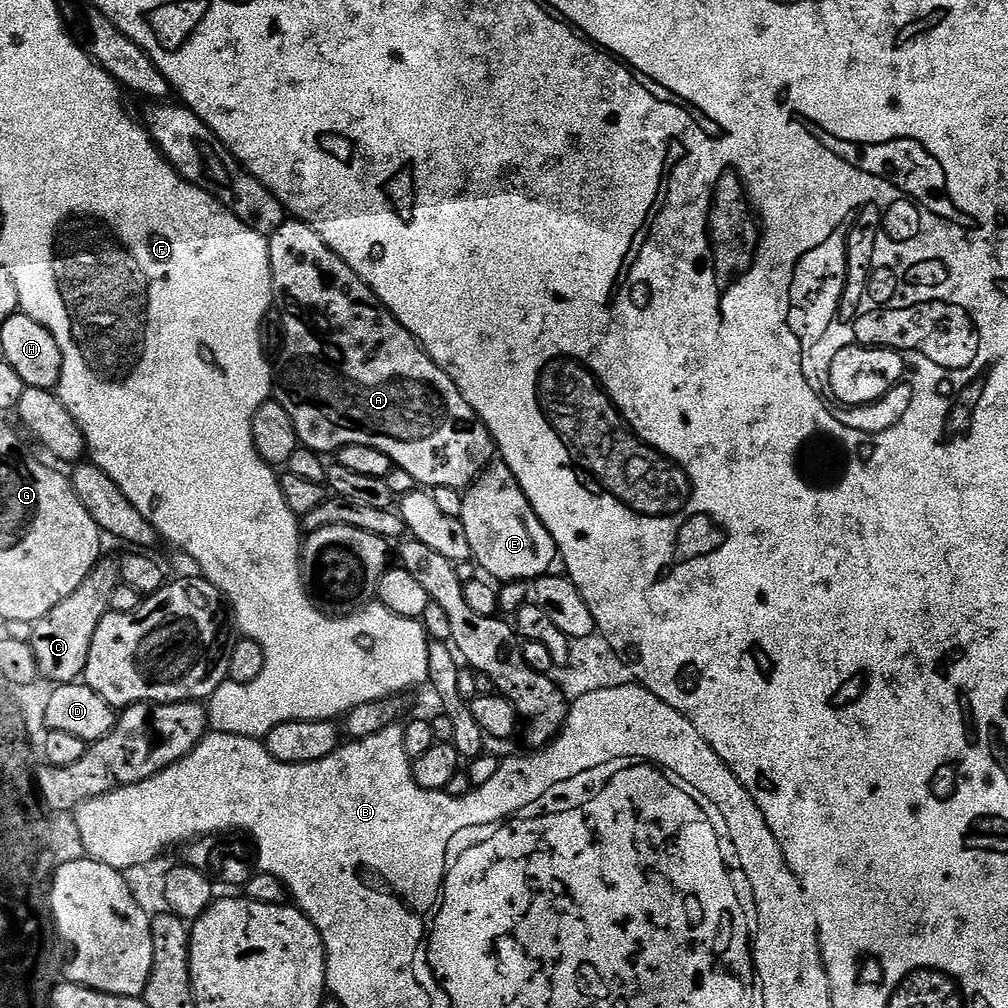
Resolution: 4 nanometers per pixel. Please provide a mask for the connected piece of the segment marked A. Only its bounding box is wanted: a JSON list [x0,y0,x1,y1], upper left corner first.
[267,218,498,490]

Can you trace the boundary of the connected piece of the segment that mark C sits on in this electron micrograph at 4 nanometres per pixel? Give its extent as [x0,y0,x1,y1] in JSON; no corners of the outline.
[30,558,120,685]

